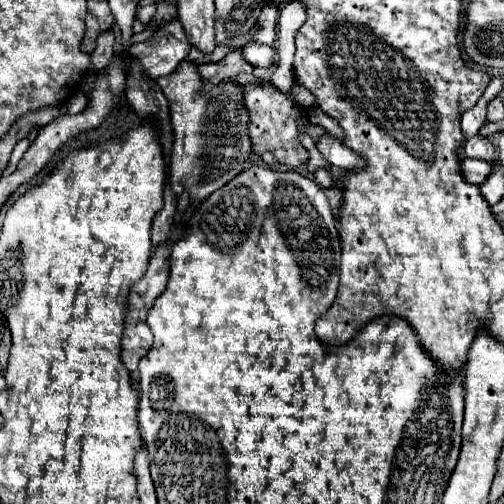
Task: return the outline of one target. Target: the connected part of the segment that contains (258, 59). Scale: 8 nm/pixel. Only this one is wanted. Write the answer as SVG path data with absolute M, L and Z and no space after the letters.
M248 42L244 48L244 58L258 68L270 68L276 64L276 48L268 44L258 44L258 42Z

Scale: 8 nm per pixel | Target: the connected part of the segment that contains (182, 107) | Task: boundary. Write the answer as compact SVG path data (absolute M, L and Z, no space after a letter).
M188 60L180 62L176 72L156 82L170 104L170 120L172 120L172 132L174 132L174 146L172 146L172 156L170 156L170 176L172 176L170 186L176 192L182 192L186 188L192 200L202 202L212 192L216 192L226 182L230 182L234 176L246 170L246 164L250 158L250 140L246 134L248 112L242 100L242 86L240 84L220 84L212 92L204 92L202 78L196 70L196 64Z

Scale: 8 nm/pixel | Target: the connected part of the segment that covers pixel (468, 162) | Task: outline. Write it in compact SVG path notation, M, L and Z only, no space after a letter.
M464 158L460 162L460 174L464 180L468 180L470 184L480 184L480 180L484 180L484 176L488 176L492 164L484 162L484 160L472 160L472 158Z

